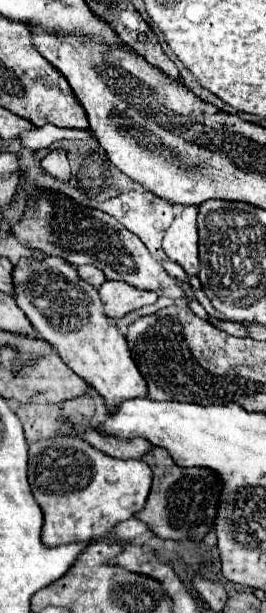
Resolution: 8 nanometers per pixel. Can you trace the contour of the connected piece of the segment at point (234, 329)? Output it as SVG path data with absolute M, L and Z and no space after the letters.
M212 319L212 325L220 327L222 331L226 331L226 333L230 333L230 335L234 335L234 337L248 337L246 327L238 325L238 323L226 323L226 321L220 321L220 323L218 323L218 319Z

